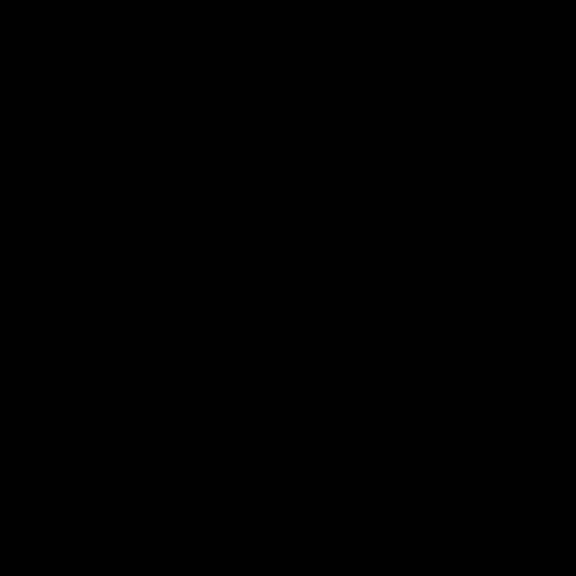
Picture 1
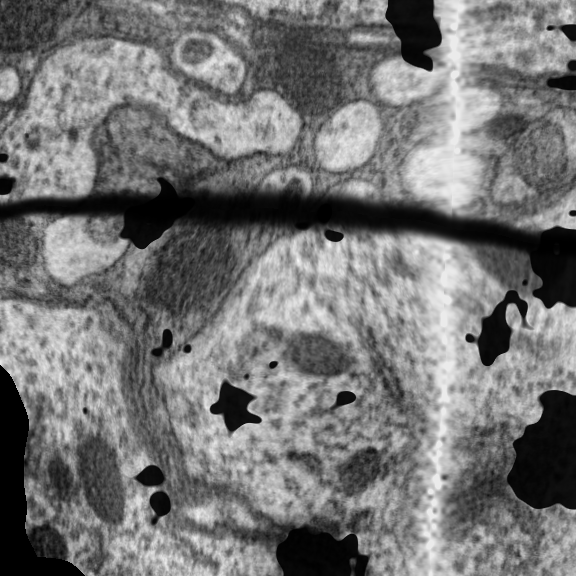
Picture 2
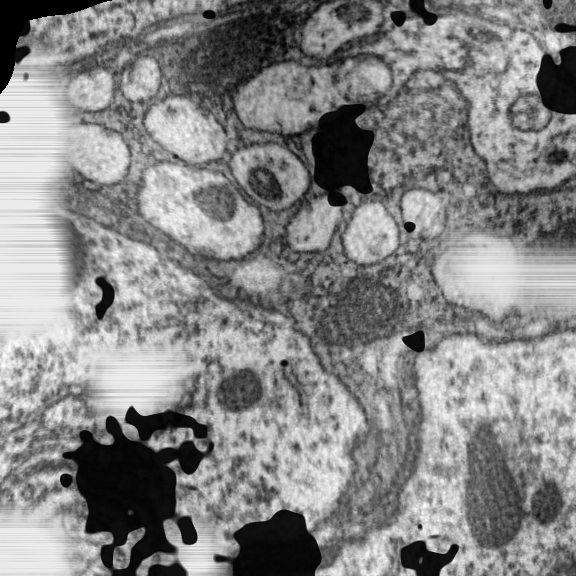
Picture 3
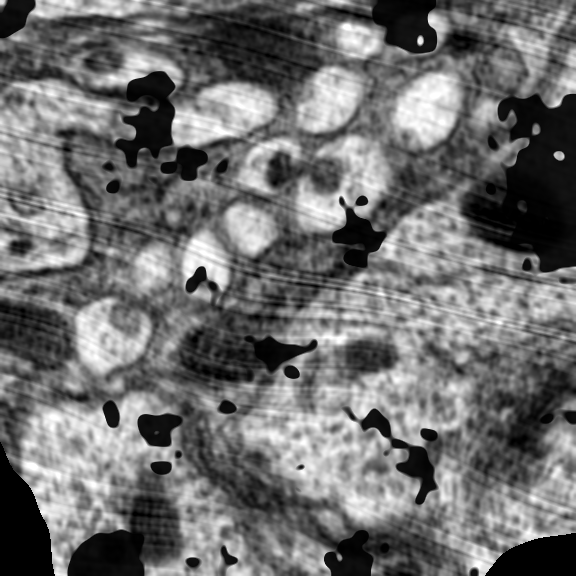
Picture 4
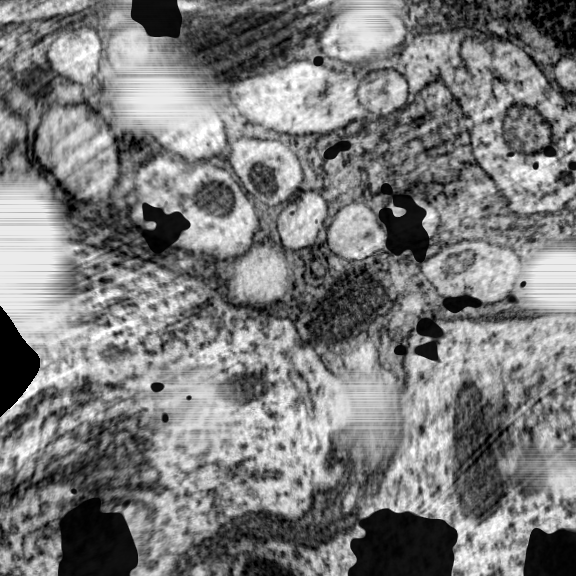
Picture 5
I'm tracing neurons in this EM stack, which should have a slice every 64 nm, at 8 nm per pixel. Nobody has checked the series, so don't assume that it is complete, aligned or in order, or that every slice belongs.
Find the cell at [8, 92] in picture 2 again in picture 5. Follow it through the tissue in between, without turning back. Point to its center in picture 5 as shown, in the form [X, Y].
[569, 74]

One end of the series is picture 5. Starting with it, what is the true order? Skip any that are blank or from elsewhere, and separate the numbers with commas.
5, 3, 4, 2

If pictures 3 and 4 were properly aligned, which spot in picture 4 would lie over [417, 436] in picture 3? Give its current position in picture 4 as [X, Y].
[201, 451]

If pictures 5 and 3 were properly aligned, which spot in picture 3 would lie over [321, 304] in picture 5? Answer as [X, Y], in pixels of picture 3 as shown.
[320, 307]

